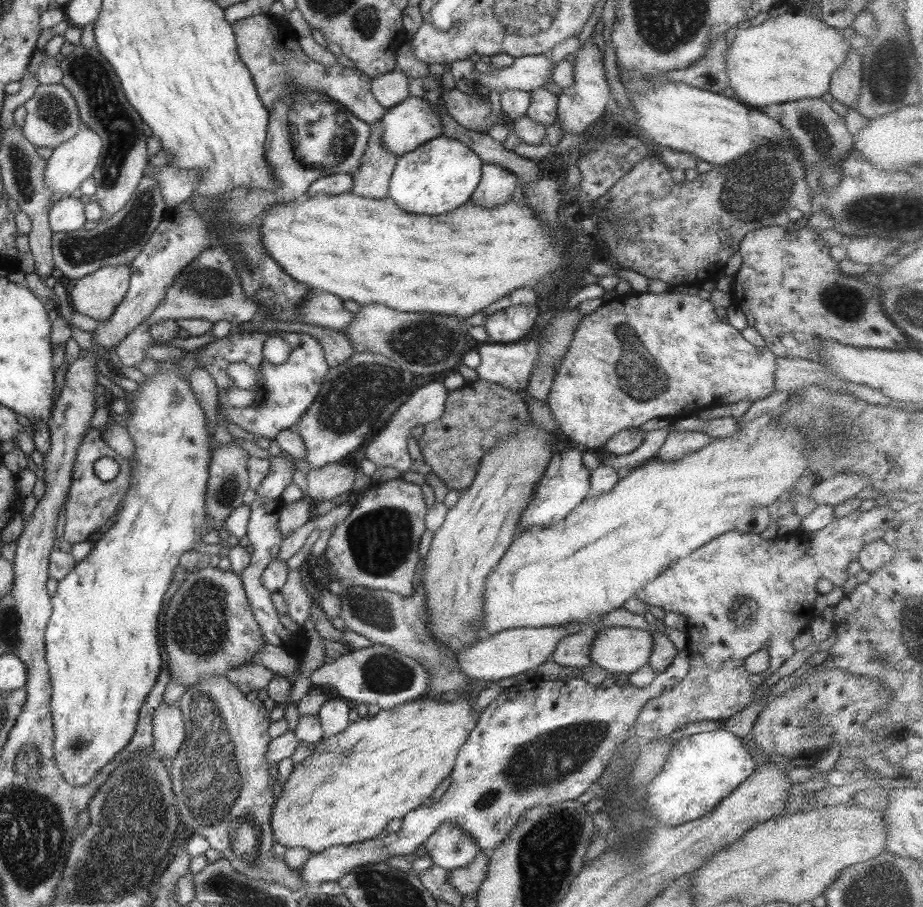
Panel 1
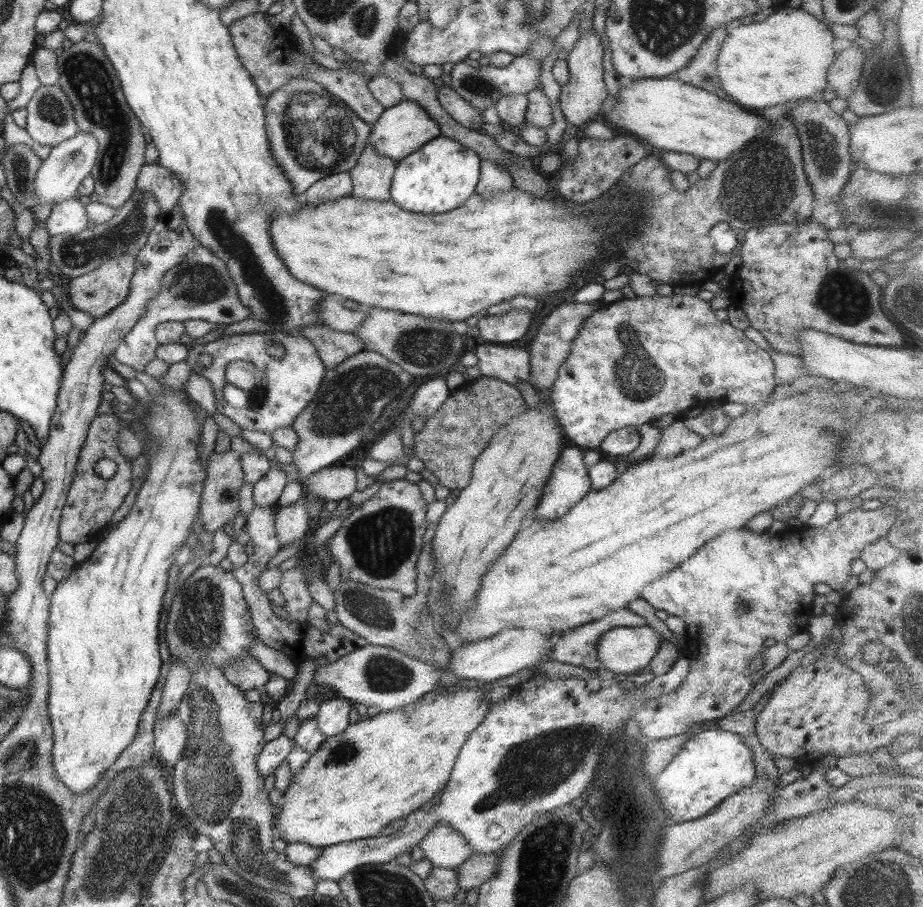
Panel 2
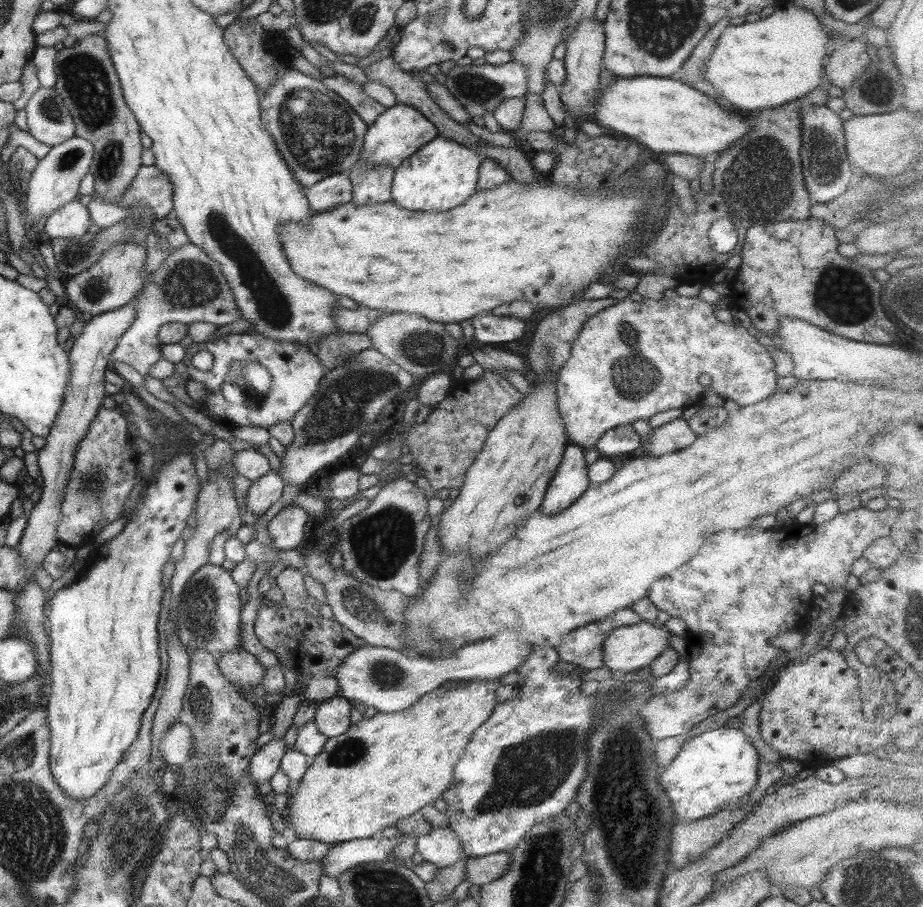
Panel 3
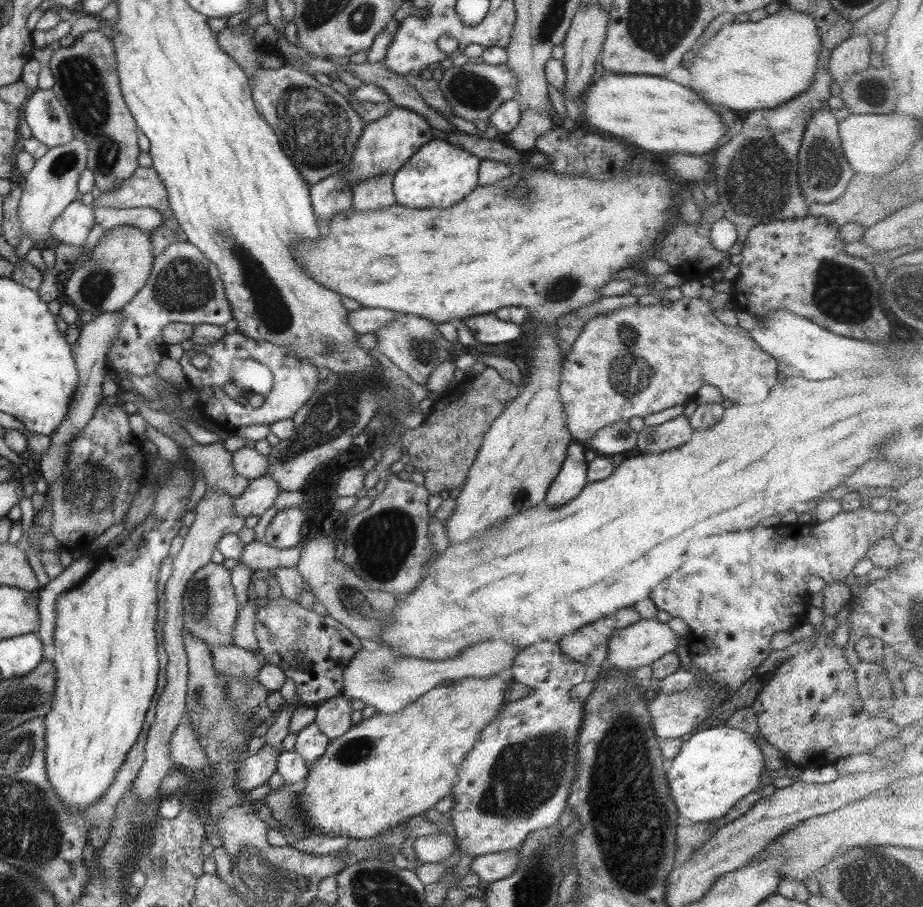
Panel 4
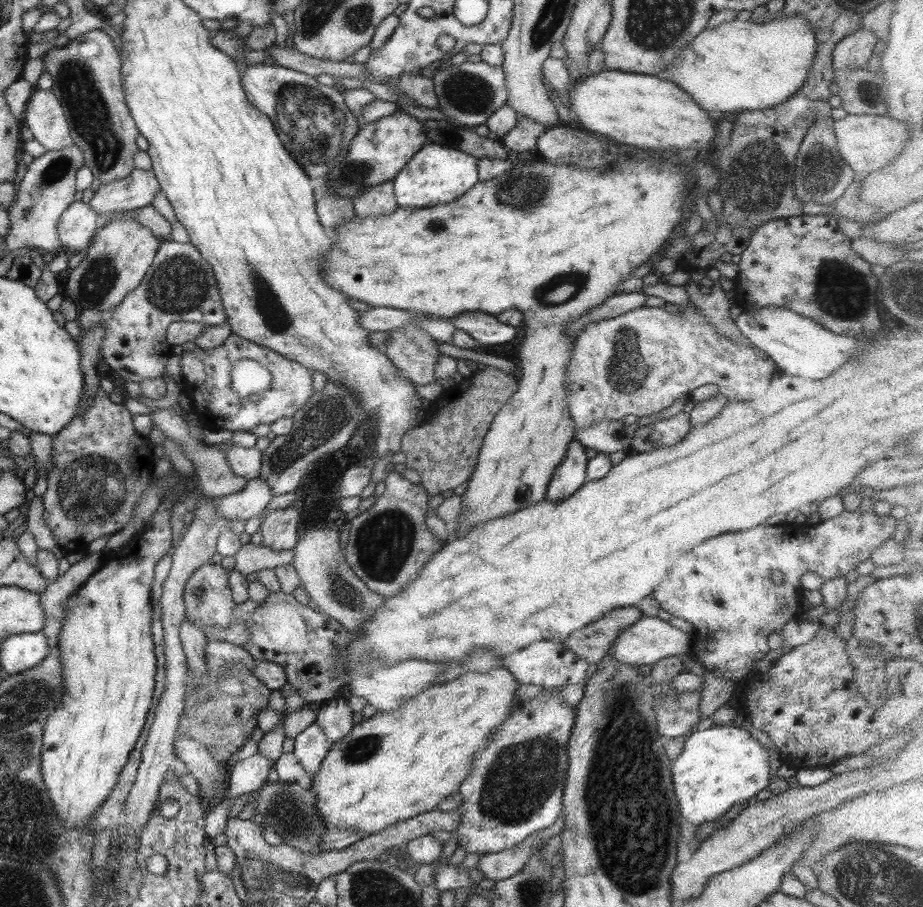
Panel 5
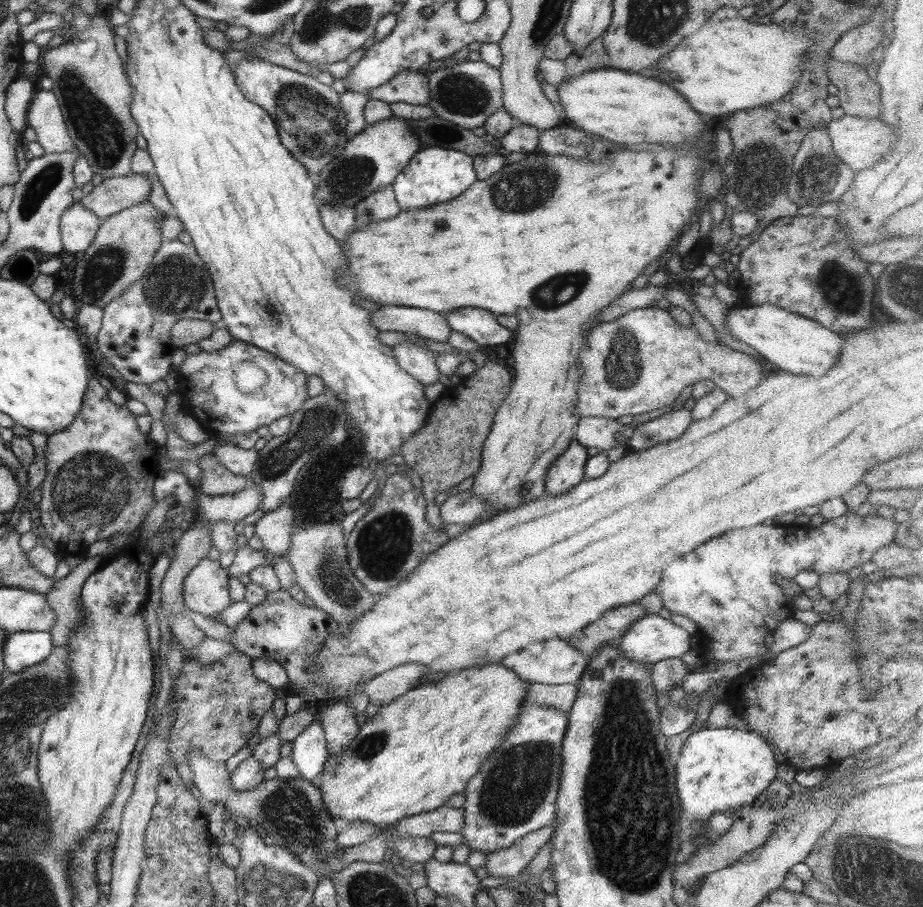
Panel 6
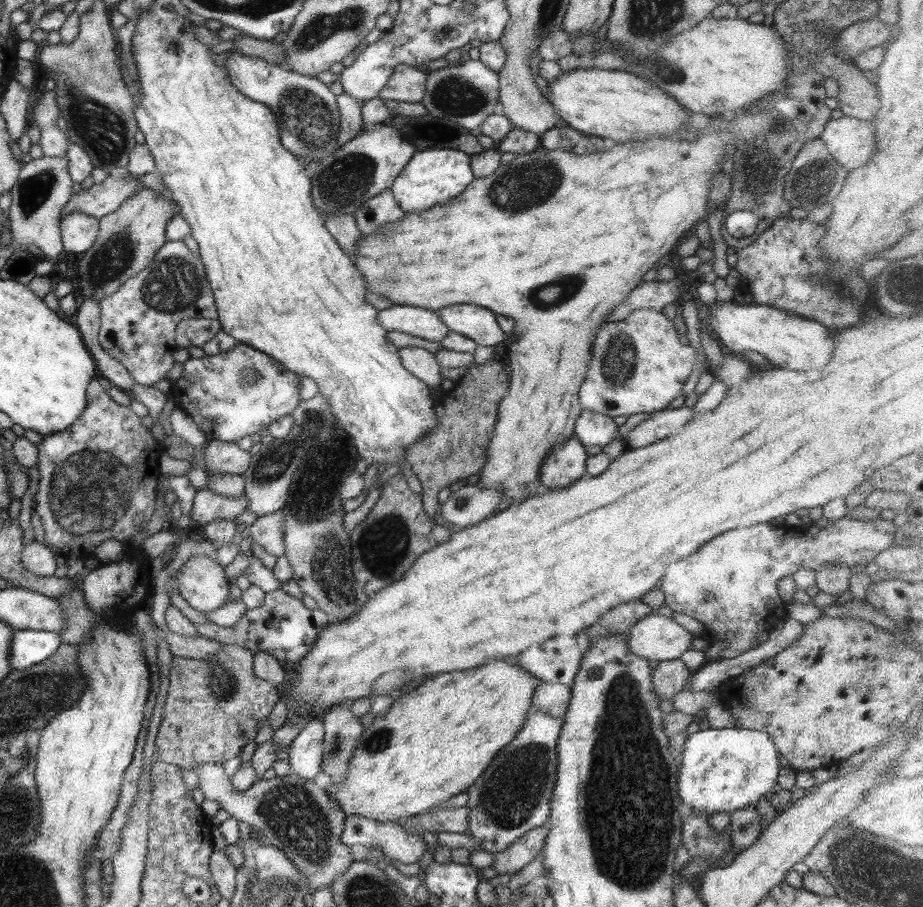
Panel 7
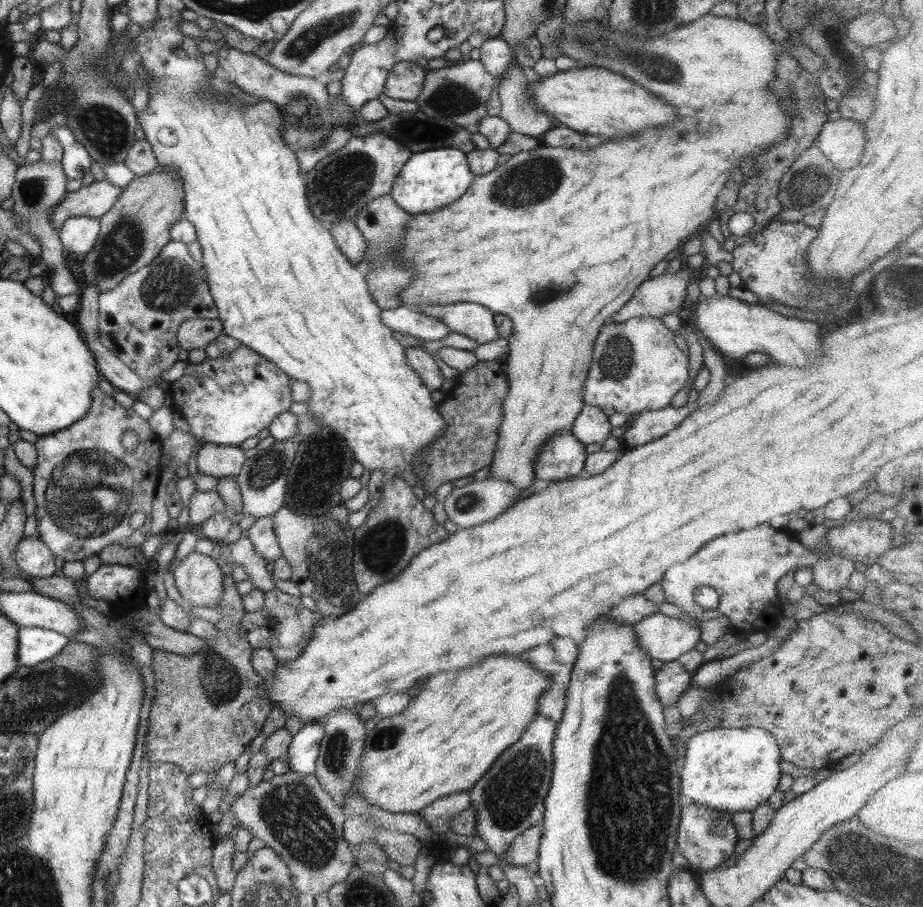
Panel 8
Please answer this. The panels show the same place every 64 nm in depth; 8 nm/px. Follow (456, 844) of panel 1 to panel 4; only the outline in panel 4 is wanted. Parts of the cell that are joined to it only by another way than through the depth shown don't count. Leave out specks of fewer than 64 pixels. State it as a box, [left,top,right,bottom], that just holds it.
[413,831,457,863]

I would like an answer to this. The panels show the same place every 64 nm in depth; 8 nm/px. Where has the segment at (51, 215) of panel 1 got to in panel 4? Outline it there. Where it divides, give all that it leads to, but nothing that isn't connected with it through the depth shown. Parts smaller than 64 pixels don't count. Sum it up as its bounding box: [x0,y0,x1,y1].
[49,200,95,246]

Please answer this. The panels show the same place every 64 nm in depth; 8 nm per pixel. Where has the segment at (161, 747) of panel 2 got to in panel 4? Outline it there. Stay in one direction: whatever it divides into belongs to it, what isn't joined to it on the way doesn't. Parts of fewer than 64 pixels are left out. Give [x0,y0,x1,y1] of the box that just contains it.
[167,722,207,772]

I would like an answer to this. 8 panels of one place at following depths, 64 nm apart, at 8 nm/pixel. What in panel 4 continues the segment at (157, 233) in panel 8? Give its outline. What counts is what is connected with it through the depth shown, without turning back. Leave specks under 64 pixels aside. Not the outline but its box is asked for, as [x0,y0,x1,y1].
[64,225,152,317]

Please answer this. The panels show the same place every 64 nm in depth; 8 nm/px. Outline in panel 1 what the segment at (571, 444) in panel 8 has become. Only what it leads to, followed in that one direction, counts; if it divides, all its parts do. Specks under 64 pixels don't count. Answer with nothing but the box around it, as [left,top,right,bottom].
[517,449,590,532]

